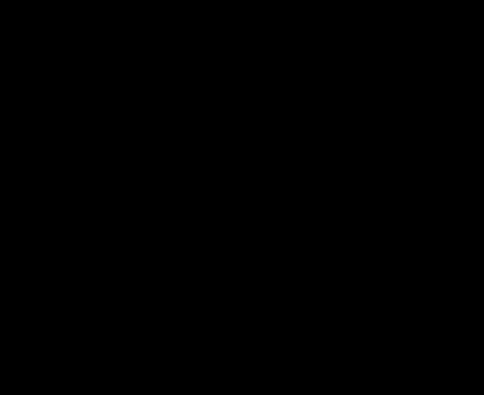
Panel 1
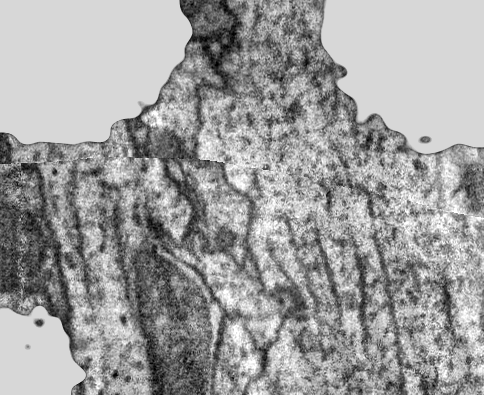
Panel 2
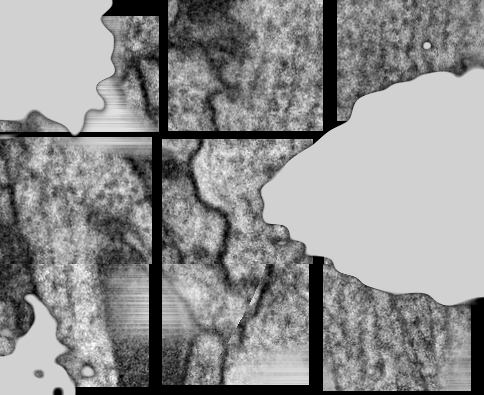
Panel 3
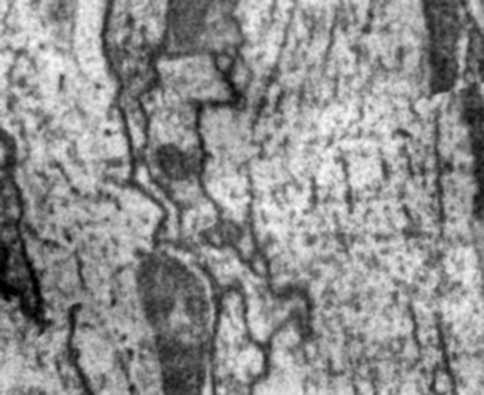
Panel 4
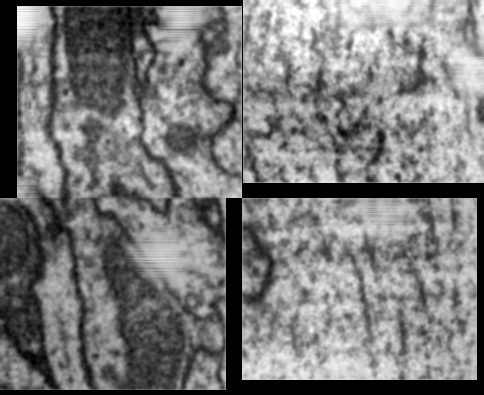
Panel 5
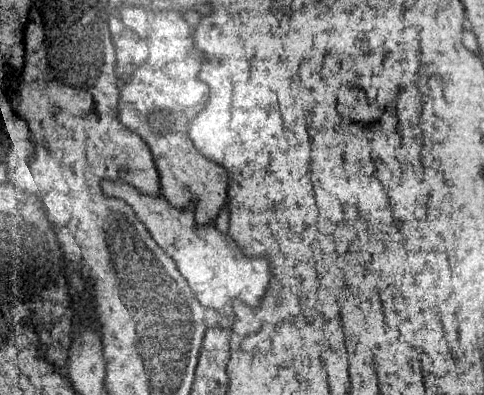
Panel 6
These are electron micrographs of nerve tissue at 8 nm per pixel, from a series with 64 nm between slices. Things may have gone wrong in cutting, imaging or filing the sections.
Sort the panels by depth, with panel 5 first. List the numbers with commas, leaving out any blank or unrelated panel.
5, 6, 3, 2, 4

